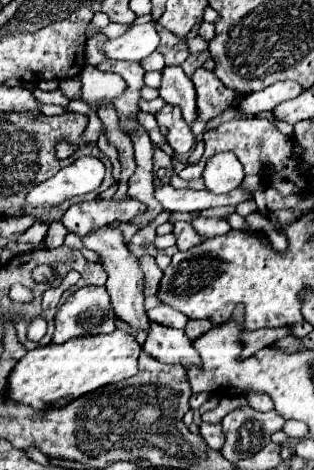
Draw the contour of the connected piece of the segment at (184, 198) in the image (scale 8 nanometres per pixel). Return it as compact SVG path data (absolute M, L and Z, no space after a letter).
M163 184L155 188L155 198L169 212L195 212L215 206L237 206L245 200L251 200L251 192L237 188L229 194L213 194L209 190L177 190L169 184Z

